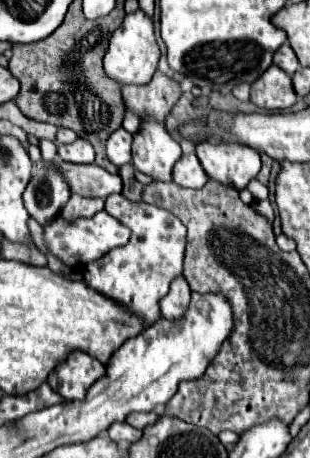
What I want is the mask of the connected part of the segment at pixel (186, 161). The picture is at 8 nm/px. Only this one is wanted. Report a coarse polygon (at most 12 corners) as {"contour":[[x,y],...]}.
{"contour":[[181,139],[173,182],[203,188],[209,176],[195,156],[196,143]]}

